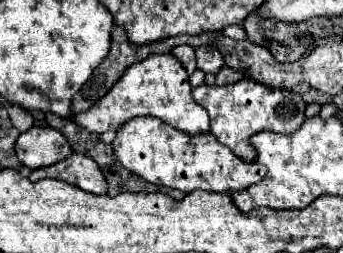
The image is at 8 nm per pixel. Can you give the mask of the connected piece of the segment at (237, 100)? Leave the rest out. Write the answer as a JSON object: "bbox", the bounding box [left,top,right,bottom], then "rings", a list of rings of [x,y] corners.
{"bbox":[192,79,304,161],"rings":[[[240,79],[238,83],[224,87],[200,85],[192,89],[192,97],[198,105],[202,105],[210,115],[210,133],[220,139],[222,145],[234,151],[244,161],[252,161],[256,157],[254,147],[250,147],[248,139],[260,131],[278,131],[278,133],[294,133],[304,123],[304,101],[294,91],[272,91],[264,83],[252,79]]]}

